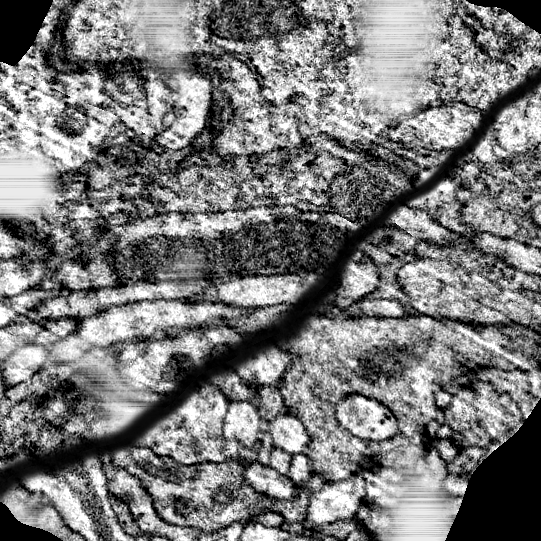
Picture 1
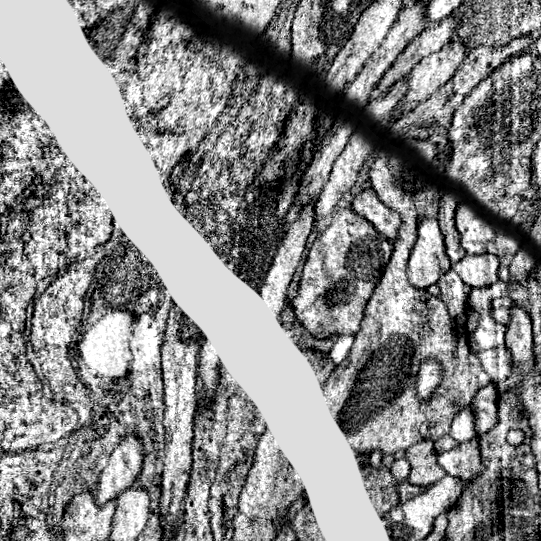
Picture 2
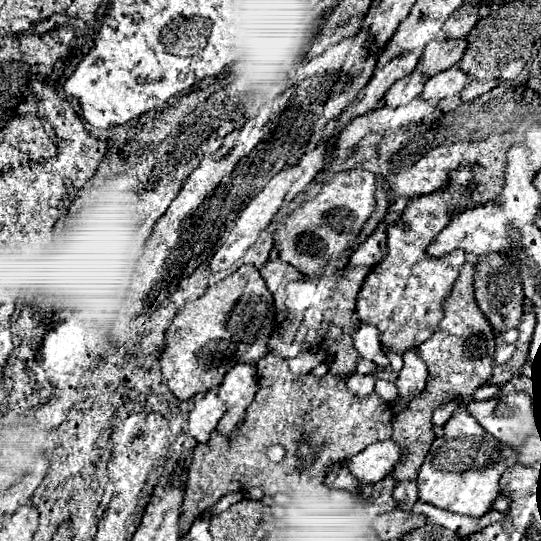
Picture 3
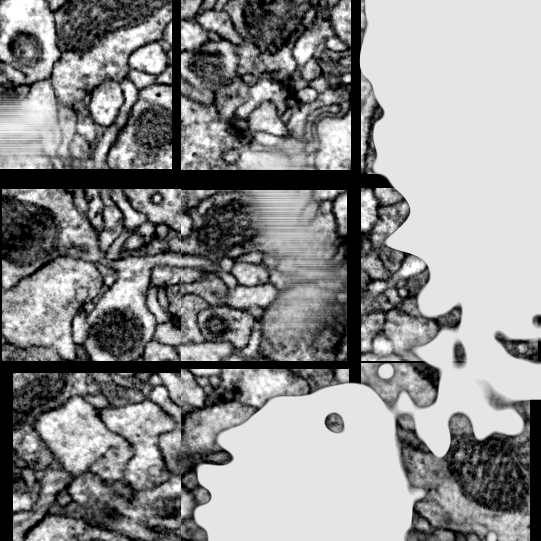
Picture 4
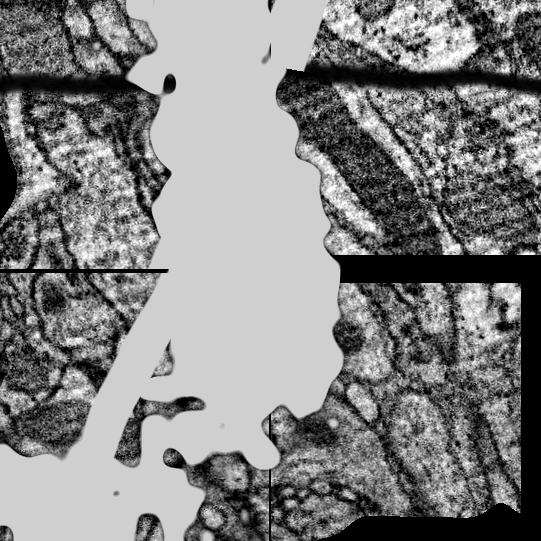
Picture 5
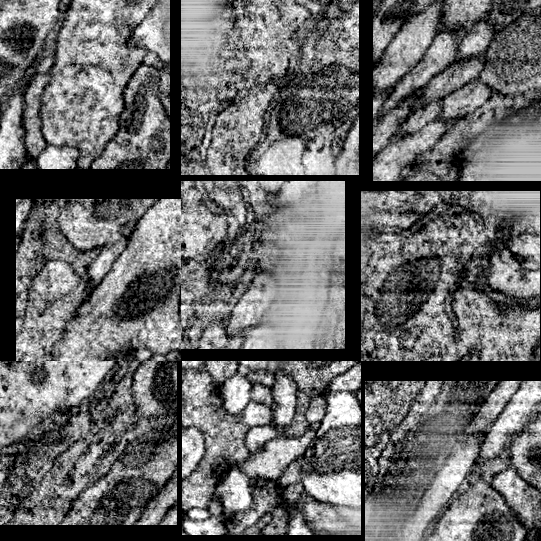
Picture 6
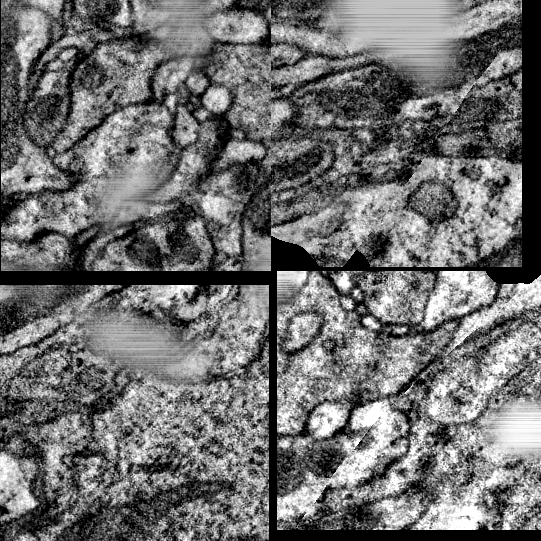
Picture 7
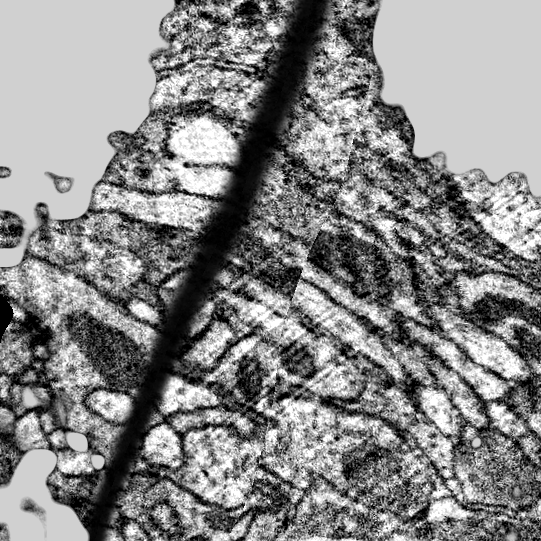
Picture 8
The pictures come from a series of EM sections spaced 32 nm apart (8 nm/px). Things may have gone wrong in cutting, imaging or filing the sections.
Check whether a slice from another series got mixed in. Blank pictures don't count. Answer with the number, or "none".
4

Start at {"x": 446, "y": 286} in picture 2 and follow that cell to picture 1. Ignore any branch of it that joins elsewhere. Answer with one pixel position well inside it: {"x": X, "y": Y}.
{"x": 270, "y": 401}

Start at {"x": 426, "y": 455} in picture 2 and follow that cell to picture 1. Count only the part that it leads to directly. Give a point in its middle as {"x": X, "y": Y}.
{"x": 447, "y": 450}

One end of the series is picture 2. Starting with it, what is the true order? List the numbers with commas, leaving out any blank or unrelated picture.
2, 8, 6, 1, 5, 7, 3

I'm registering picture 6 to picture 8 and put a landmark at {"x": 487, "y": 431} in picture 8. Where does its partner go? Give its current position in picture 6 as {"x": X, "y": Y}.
{"x": 481, "y": 63}

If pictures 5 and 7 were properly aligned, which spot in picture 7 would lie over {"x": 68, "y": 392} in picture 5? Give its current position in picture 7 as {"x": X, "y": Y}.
{"x": 141, "y": 11}

